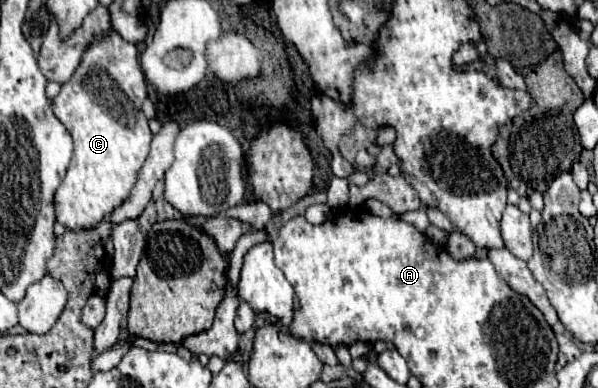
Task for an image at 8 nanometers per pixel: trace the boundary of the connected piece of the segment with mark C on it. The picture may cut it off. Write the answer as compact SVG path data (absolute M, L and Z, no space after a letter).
M115 29L105 31L99 39L93 39L89 43L73 77L61 85L61 93L53 99L53 113L67 127L75 145L69 169L55 195L57 221L67 229L77 231L77 229L95 227L131 193L137 181L137 173L147 159L149 143L153 137L141 109L145 97L147 97L147 83L139 67L139 51L135 43L123 41L123 37Z

